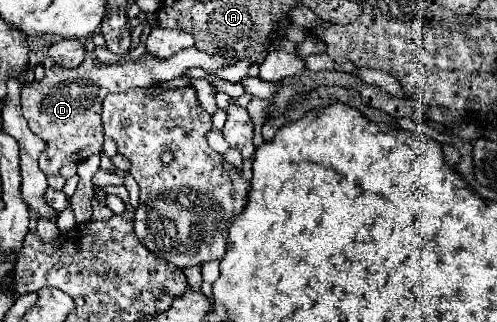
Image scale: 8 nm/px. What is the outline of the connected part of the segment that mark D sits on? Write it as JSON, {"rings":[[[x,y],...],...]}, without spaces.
{"rings":[[[194,46],[180,50],[170,60],[160,60],[152,54],[140,56],[140,60],[128,60],[112,66],[104,66],[94,54],[86,54],[84,64],[78,68],[52,66],[46,70],[40,82],[28,82],[22,88],[22,110],[30,124],[30,130],[40,136],[48,147],[40,155],[39,167],[45,175],[56,176],[64,164],[76,164],[102,150],[102,100],[112,92],[126,92],[132,88],[148,88],[156,82],[170,82],[180,78],[190,68],[202,68],[206,72],[218,72],[226,66],[236,64],[238,58],[226,58],[222,54],[200,52]]]}

